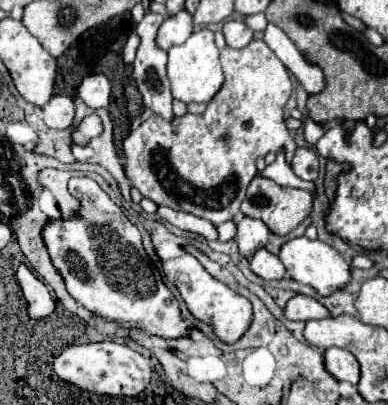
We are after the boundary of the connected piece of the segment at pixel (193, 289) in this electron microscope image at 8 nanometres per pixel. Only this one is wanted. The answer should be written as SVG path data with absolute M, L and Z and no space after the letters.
M182 254L178 258L166 260L162 268L168 282L172 282L180 290L180 296L186 302L192 316L204 324L210 324L222 342L234 344L244 336L244 332L252 324L252 304L244 296L232 292L226 284L212 278L192 254Z

